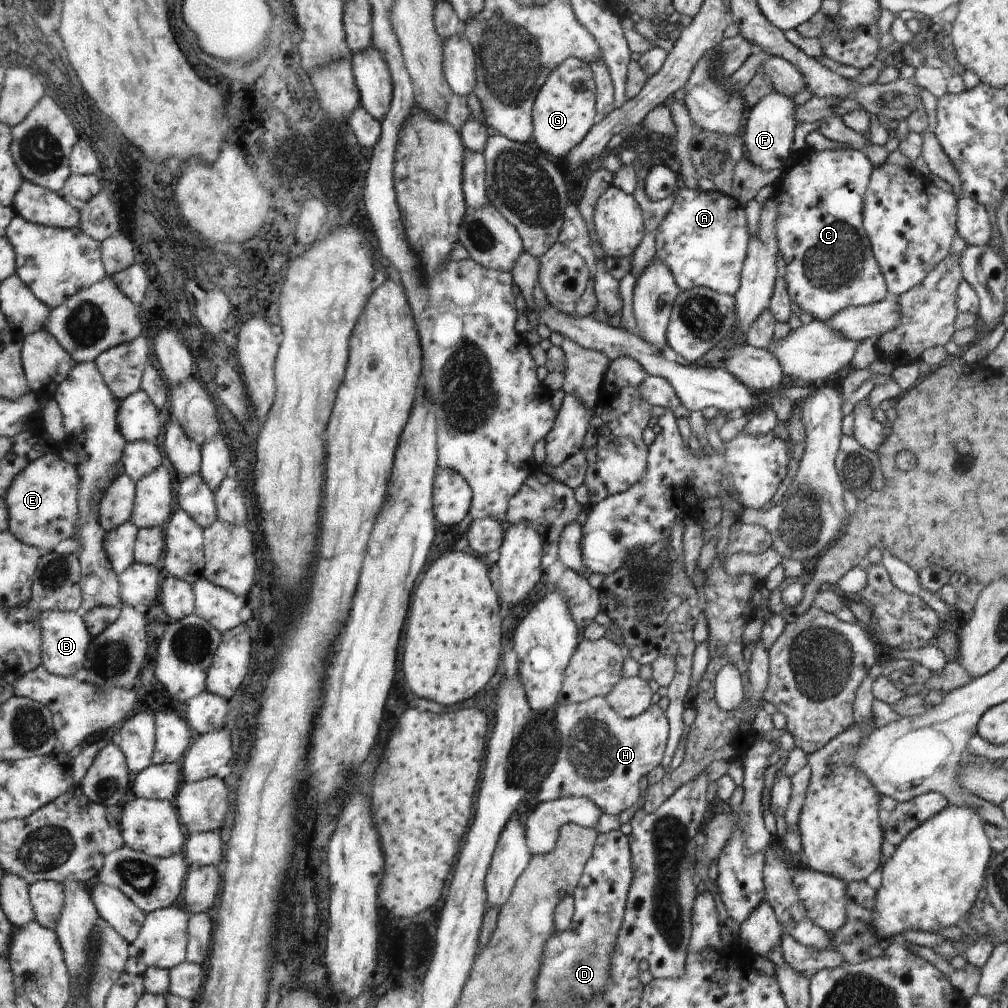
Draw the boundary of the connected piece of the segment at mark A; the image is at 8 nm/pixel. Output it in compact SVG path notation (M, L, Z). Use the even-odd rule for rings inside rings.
M680 185L671 209L654 233L656 258L668 265L681 291L692 287L706 287L713 291L735 296L748 246L749 233L745 208L738 199L718 190L701 191Z

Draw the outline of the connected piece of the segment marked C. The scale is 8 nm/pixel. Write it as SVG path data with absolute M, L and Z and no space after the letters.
M806 148L796 154L796 162L776 182L779 202L776 223L779 256L785 260L785 279L791 302L821 320L846 307L869 305L884 300L887 286L874 258L870 239L863 229L862 209L873 166L866 155L852 148L817 151Z

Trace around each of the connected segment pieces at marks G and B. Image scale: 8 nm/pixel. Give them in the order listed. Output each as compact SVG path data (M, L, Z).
M569 56L548 75L538 91L531 110L534 142L542 152L554 158L567 154L586 138L598 119L598 89L591 65Z
M32 609L37 612L39 623L43 628L43 662L42 667L47 668L49 673L55 675L74 675L83 666L84 660L87 658L87 652L91 646L92 636L90 630L87 628L86 620L84 620L81 612L77 611L40 611L39 609Z

